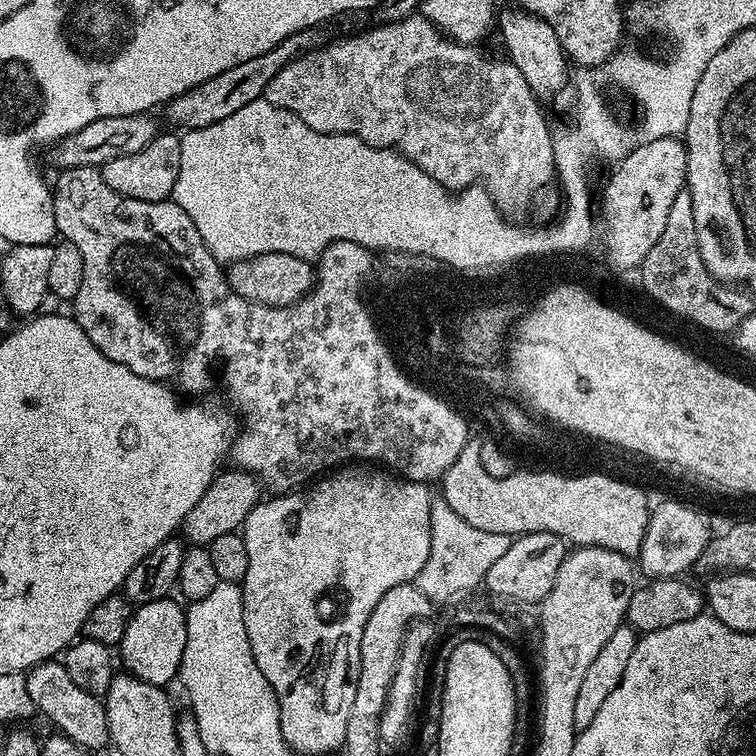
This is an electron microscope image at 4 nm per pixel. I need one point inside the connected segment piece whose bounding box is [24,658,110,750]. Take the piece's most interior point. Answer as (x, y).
(76, 713)

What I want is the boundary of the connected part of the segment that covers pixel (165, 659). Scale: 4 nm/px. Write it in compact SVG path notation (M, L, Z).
M176 598L139 605L133 611L126 634L118 645L119 659L121 656L128 667L125 669L142 682L168 686L171 680L175 681L180 675L182 650L186 650L187 617L185 605Z

